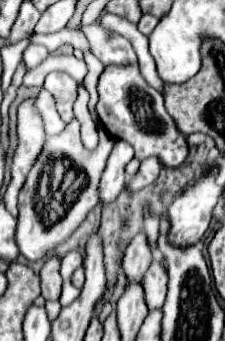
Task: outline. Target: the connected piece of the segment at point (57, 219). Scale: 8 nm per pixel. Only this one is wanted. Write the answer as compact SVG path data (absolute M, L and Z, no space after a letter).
M69 124L63 134L53 136L47 142L43 154L29 172L19 194L17 226L19 250L29 262L39 262L51 256L51 252L55 252L57 246L79 228L87 212L97 204L99 178L115 144L115 139L103 127L99 128L99 135L97 150L85 150L75 132L75 124Z

